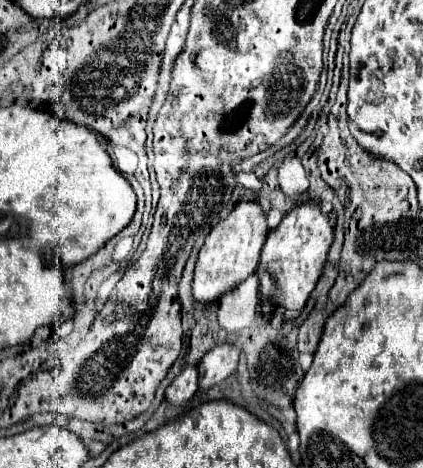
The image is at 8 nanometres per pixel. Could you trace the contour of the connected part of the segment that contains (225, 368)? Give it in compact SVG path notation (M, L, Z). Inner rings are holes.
M230 343L214 345L198 365L198 389L206 391L230 377L238 367L238 355L240 351Z

